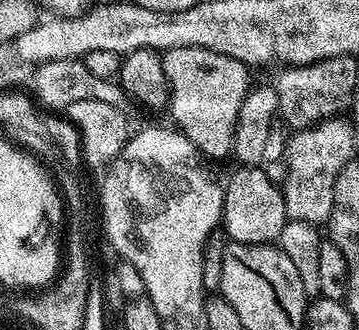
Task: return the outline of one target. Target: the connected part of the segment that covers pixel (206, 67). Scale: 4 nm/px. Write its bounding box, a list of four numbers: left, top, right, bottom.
[162,46,249,159]

